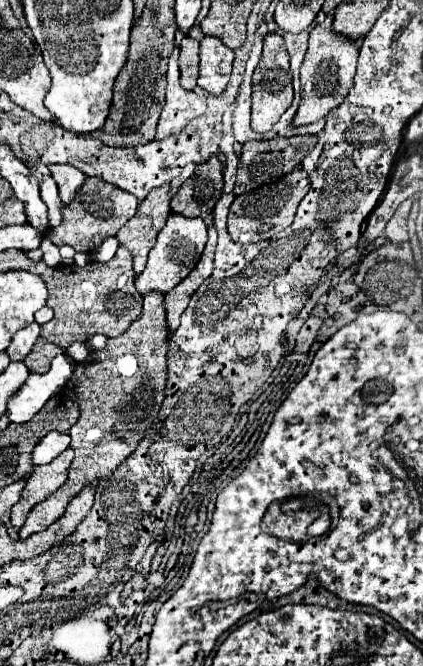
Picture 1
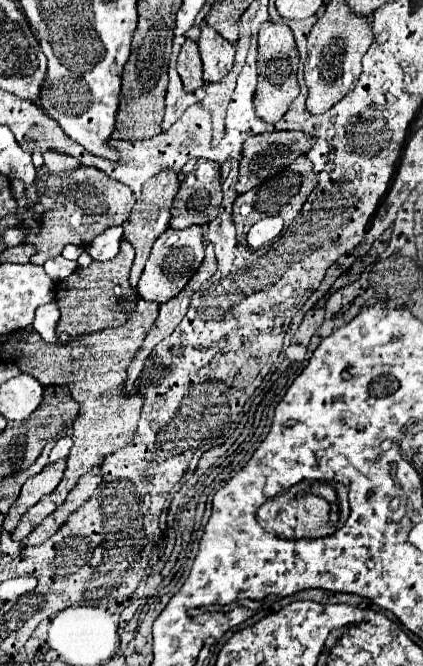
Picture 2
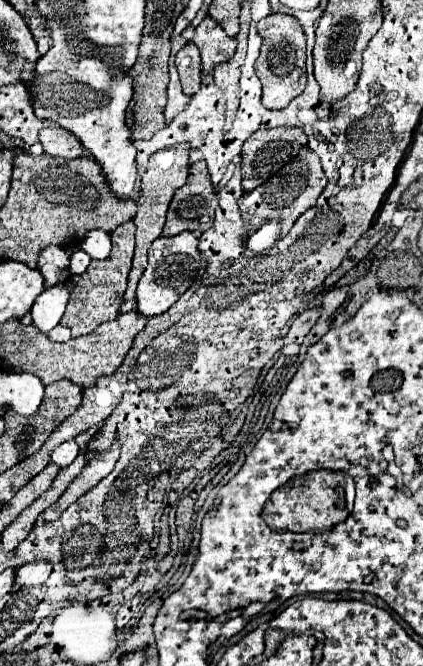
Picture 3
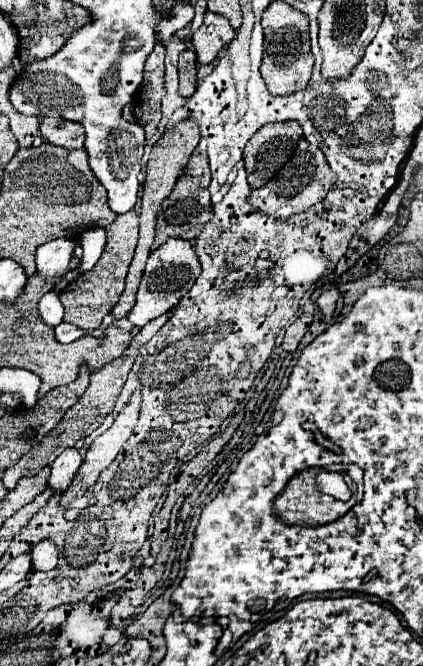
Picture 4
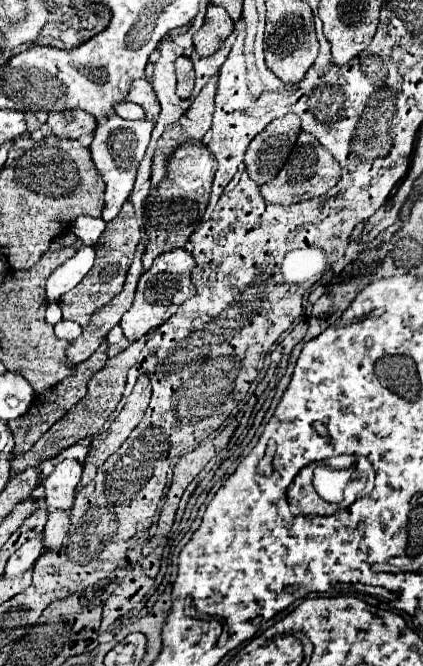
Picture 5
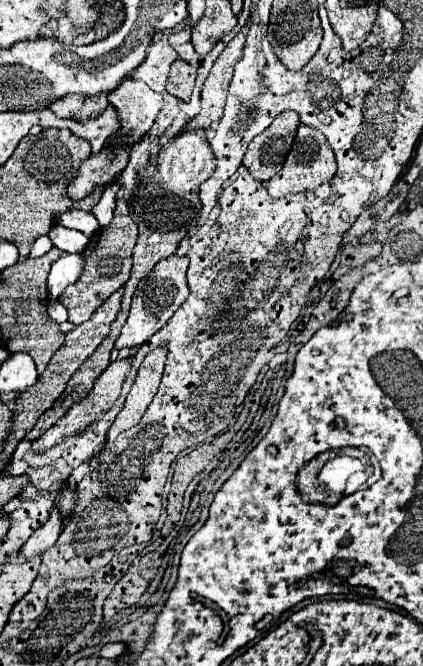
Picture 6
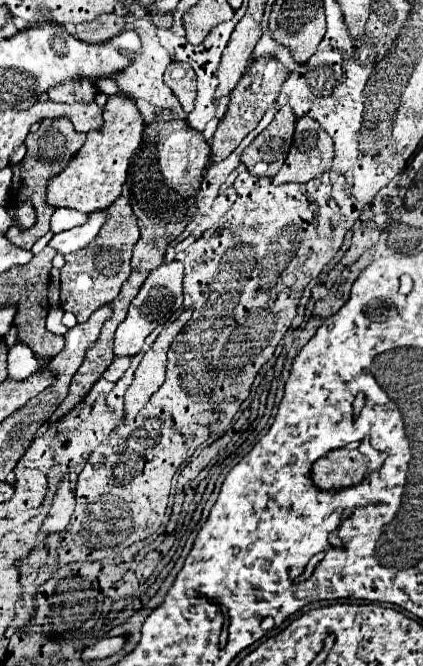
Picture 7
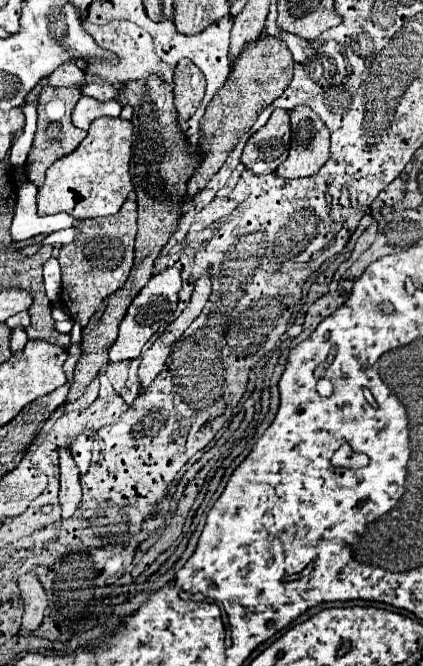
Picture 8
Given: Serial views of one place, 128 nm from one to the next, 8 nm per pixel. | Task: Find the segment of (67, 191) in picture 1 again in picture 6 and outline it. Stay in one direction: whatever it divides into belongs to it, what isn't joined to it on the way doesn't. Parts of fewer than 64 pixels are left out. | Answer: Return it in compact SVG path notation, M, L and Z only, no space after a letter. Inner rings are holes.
M64 96L64 100L56 100L56 104L52 104L50 110L58 118L88 122L88 120L98 118L106 106L108 106L106 96L92 96L92 100L84 96Z

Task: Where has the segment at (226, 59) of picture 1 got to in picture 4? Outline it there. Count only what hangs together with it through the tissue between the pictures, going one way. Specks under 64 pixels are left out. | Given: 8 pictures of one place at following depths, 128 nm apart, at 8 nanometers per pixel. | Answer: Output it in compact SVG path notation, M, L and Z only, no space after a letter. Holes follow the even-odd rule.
M206 12L204 24L194 32L192 44L200 64L210 64L216 56L234 40L236 32L230 28L228 20L220 14Z

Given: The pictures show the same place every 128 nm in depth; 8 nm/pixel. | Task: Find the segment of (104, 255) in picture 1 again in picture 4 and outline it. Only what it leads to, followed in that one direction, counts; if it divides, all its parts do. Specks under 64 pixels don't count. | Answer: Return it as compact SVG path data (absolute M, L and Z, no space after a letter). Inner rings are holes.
M92 228L92 230L84 232L80 236L80 246L84 250L84 258L82 258L80 270L78 272L76 270L70 270L66 276L74 276L76 278L76 276L84 274L86 270L90 270L98 262L98 258L102 256L104 244L106 244L106 232L104 232L104 228Z

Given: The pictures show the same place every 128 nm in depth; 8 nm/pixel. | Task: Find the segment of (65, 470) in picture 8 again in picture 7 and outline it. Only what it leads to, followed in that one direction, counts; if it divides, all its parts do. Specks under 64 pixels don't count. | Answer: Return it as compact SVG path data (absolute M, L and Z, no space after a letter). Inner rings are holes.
M64 478L56 496L54 496L54 502L52 502L52 508L44 520L44 526L42 530L46 534L56 534L56 532L62 532L66 526L68 526L68 520L72 516L72 510L74 510L74 492L70 488L70 480Z

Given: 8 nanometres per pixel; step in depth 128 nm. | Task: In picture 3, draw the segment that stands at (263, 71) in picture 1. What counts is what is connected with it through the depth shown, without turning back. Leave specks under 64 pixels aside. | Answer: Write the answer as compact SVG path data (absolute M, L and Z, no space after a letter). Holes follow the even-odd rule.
M290 14L262 18L258 22L258 34L262 36L262 48L256 60L256 74L262 82L262 104L268 110L282 110L306 88L306 36L298 20Z

